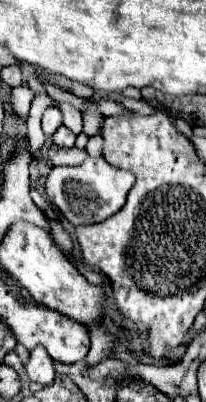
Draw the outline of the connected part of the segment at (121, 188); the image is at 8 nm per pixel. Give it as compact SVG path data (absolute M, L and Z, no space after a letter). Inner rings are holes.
M87 156L79 166L59 166L53 168L45 182L47 198L71 224L95 224L113 216L127 198L127 190L133 186L135 176L127 170L117 170L105 162L103 156Z

